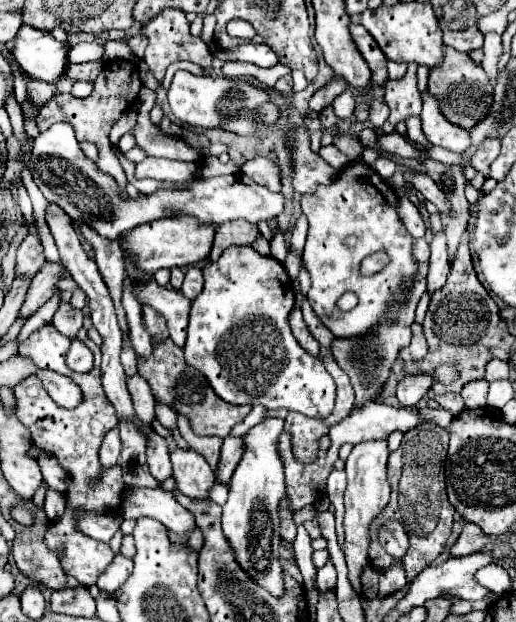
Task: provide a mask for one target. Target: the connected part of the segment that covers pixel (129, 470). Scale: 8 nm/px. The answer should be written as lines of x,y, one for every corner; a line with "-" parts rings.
120,420
120,438
122,438
122,454
120,454
120,468
124,472
126,484
138,484
138,486
156,486
158,482
148,472
146,464
146,434
140,432
140,428
130,420

